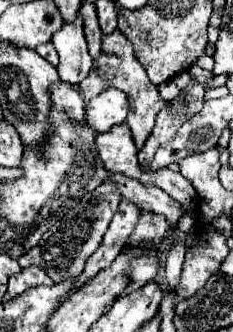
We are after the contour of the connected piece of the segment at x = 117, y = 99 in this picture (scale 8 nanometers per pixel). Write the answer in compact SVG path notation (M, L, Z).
M106 89L86 105L86 123L94 127L96 133L106 133L114 125L126 121L128 99L118 89Z

